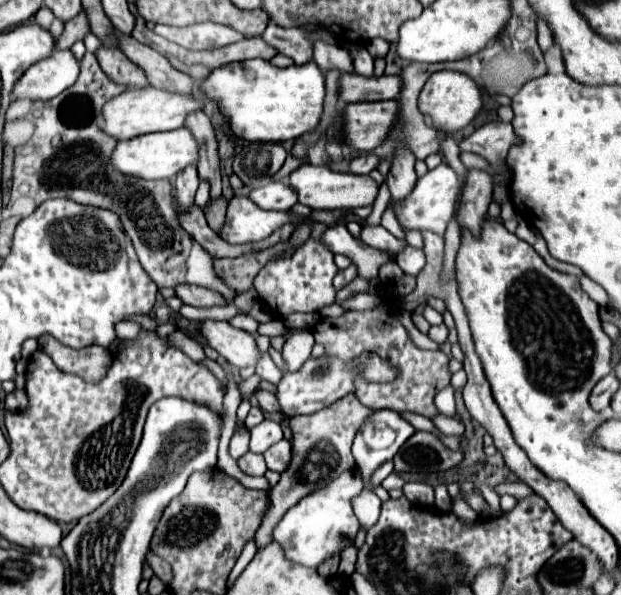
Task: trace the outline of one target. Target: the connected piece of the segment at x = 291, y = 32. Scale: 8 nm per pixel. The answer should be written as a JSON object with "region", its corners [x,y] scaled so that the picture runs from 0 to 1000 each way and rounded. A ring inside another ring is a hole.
{"region":[[[440,35],[433,39],[433,45],[427,49],[427,55],[420,59],[420,66],[427,66],[427,72],[433,72],[436,79],[443,79],[452,92],[469,96],[478,109],[498,106],[504,99],[504,72],[507,69],[523,69],[539,76],[543,66],[536,55],[510,49],[510,52],[494,52],[488,45],[475,45],[475,49],[456,49],[449,42],[443,42]]]}

